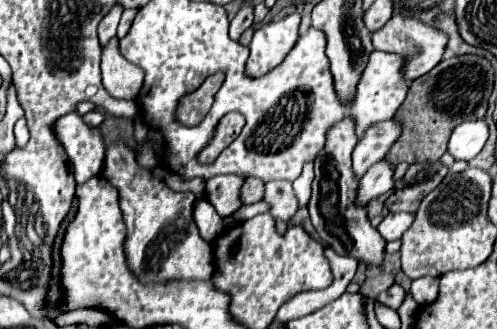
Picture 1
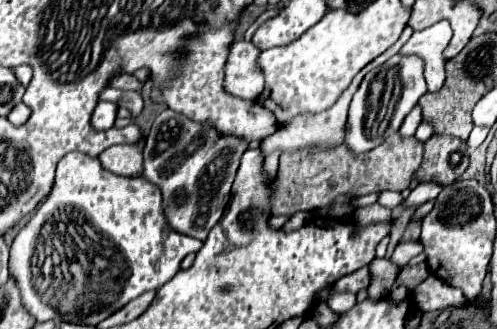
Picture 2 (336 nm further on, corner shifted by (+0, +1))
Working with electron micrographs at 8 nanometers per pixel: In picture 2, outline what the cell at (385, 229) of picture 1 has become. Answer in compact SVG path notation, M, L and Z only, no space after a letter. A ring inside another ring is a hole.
M420 182L412 192L410 192L410 196L406 198L406 202L404 202L404 208L408 208L408 206L420 206L420 204L424 204L424 202L428 202L428 200L434 200L438 194L440 194L440 190L442 190L444 186L440 186L438 182Z

